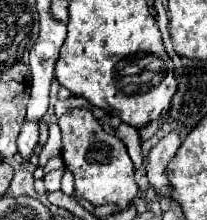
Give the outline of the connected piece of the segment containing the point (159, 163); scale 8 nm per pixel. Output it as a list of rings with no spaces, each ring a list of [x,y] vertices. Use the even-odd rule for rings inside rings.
[[[171,130],[151,148],[147,156],[147,166],[145,166],[149,182],[153,184],[157,194],[163,194],[169,198],[171,198],[171,188],[169,188],[169,182],[165,180],[165,164],[171,160],[171,156],[175,156],[175,152],[179,150],[179,144],[181,144],[179,132]]]

